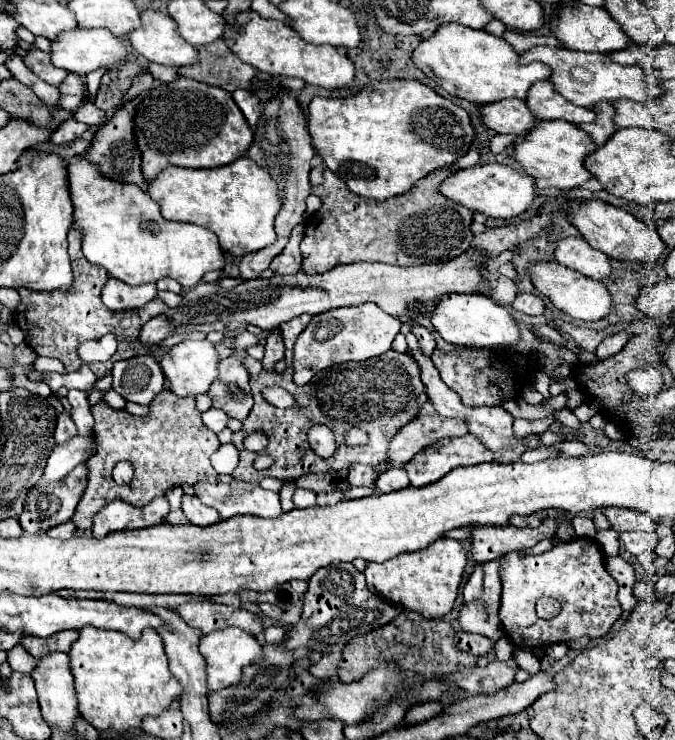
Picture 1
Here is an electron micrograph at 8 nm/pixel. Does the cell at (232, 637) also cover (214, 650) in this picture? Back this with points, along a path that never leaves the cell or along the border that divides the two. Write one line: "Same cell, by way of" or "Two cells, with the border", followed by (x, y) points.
Same cell, by way of (226, 650)

